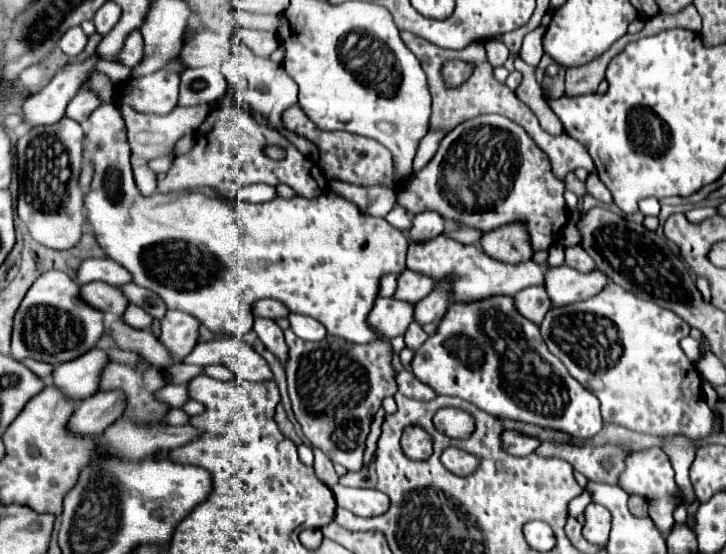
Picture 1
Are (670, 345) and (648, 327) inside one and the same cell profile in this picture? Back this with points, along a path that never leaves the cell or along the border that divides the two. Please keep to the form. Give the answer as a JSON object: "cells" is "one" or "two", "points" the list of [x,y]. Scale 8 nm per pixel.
{"cells":"one","points":[[658,340]]}

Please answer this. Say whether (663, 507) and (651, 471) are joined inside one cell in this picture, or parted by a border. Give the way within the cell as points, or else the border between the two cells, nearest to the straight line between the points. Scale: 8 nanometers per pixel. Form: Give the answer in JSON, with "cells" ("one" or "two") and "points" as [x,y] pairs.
{"cells":"one","points":[[663,486]]}

